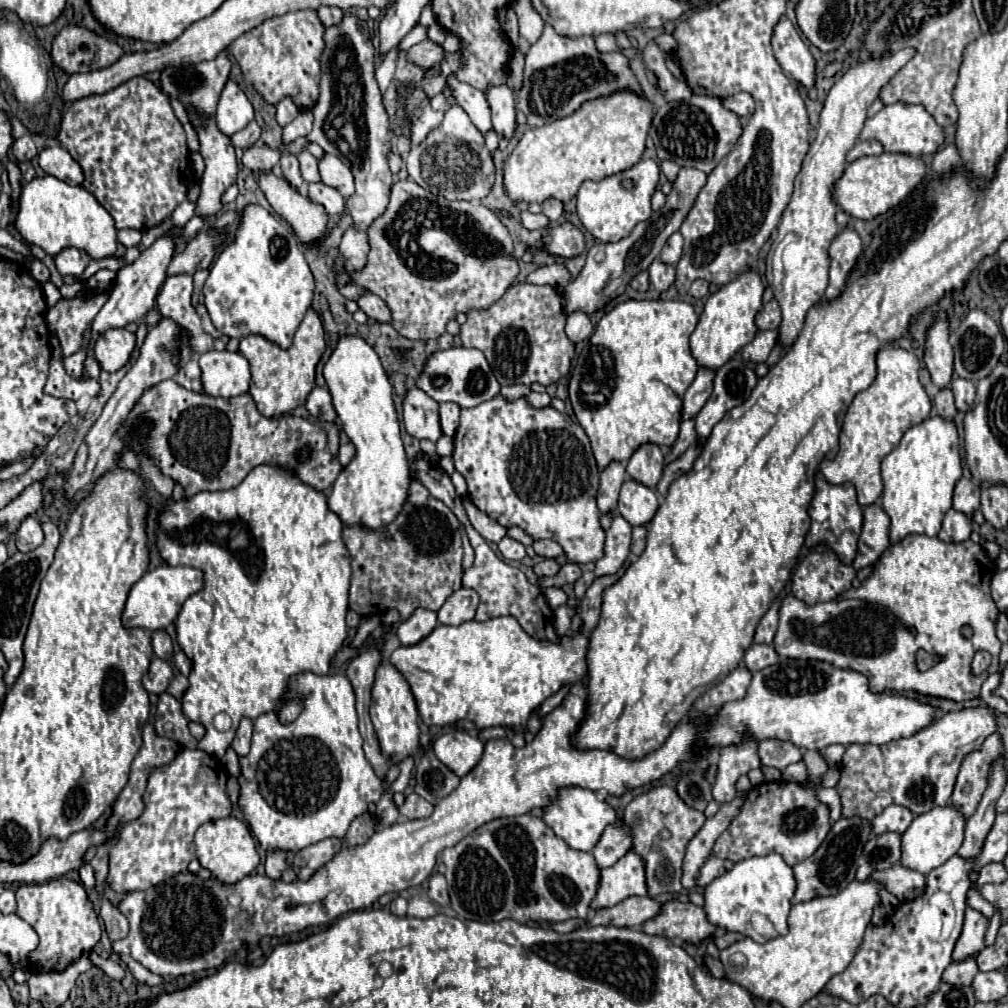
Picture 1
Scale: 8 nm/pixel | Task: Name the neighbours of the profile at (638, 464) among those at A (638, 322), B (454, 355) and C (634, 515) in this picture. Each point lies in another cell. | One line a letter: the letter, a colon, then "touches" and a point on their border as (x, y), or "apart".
A: touches (642, 445)
B: apart
C: touches (641, 483)

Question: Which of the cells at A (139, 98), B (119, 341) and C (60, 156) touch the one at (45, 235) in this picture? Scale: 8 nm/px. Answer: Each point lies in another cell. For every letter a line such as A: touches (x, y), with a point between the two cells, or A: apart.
A: touches (101, 204)
B: apart
C: touches (63, 180)

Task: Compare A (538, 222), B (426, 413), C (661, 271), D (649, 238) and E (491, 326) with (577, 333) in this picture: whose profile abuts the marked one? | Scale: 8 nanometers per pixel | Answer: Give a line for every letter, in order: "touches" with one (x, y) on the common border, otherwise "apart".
A: apart
B: apart
C: apart
D: touches (578, 310)
E: touches (570, 340)

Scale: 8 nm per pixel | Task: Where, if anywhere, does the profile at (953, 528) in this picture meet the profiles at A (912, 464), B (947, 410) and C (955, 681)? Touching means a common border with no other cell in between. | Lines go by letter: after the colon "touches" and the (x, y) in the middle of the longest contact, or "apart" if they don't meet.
A: touches (942, 520)
B: apart
C: touches (951, 541)

